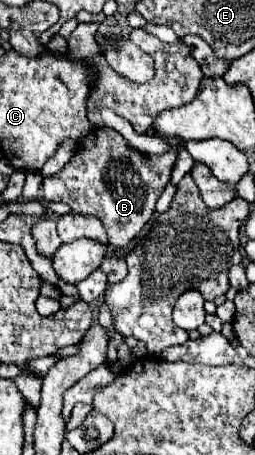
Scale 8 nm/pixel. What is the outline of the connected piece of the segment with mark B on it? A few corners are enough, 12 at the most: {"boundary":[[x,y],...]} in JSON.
{"boundary":[[94,128],[44,200],[102,220],[124,248],[152,218],[174,152],[142,160]]}

